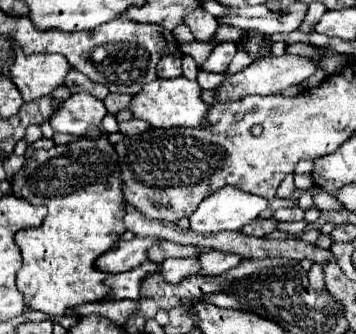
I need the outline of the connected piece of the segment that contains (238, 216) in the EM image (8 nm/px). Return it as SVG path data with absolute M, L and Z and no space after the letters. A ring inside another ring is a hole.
M225 186L221 190L215 190L201 202L201 206L189 218L189 228L199 234L241 230L267 208L269 202L265 198L249 194L245 190L237 190L235 186Z

